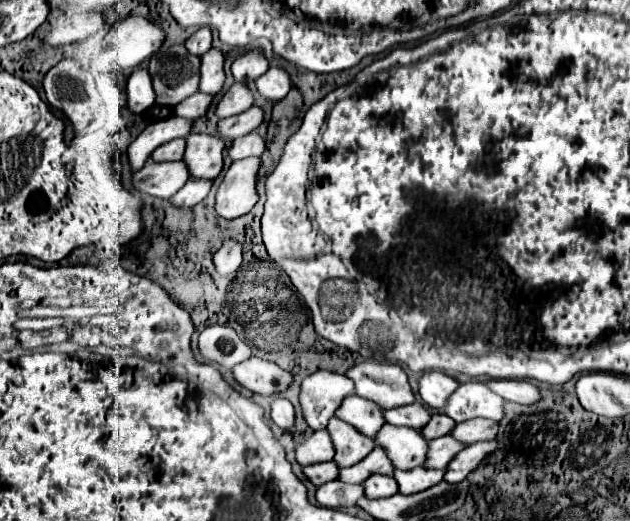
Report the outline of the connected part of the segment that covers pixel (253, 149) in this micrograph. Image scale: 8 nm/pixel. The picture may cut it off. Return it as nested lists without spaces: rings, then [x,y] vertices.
[[[255,131],[245,135],[245,137],[239,137],[233,141],[233,145],[229,147],[227,155],[231,157],[231,161],[237,161],[237,159],[247,159],[247,157],[261,157],[265,149],[265,141],[263,137],[259,137]]]

